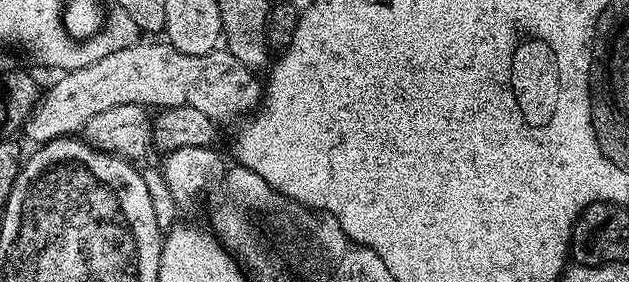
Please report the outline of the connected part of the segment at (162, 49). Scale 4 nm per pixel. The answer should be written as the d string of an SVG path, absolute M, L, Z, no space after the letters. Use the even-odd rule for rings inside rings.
M140 41L125 49L117 49L117 53L109 53L109 57L101 57L101 61L93 61L93 65L85 65L81 69L60 74L59 80L48 91L46 89L42 92L31 115L26 119L25 132L27 131L28 137L35 145L71 137L82 130L89 117L97 117L97 113L105 113L105 109L113 109L117 105L141 105L148 109L192 107L216 121L235 118L238 120L254 112L261 102L263 87L260 80L259 83L255 80L255 75L252 68L241 65L241 61L237 61L237 57L233 57L233 53L226 49L216 49L203 56L190 56L189 53L179 52L166 41Z

